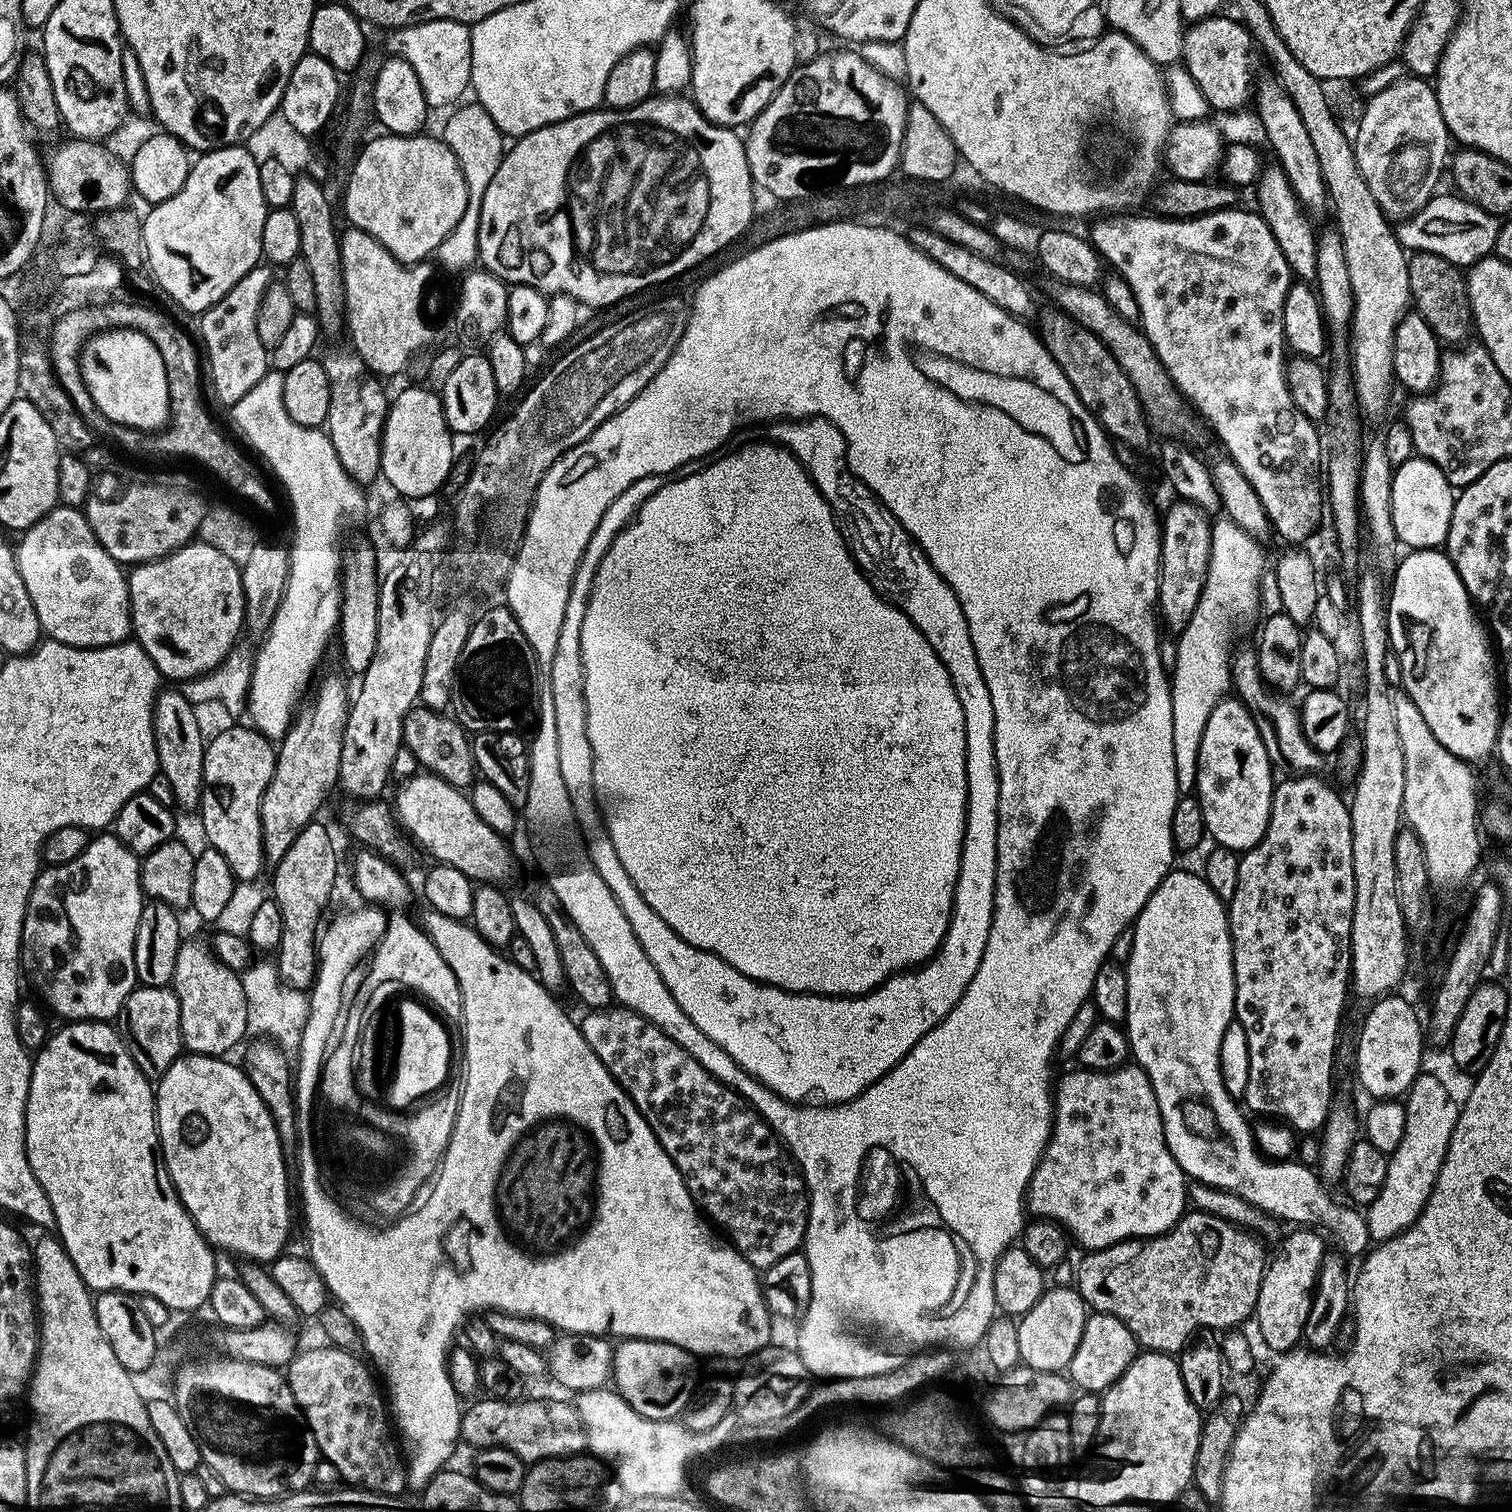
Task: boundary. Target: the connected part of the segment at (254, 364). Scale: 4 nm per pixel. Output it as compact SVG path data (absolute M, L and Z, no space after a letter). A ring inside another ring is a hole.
M268 266L252 268L245 276L238 278L234 286L230 286L230 290L221 300L214 302L214 306L207 308L199 317L200 336L204 339L205 350L208 351L206 364L207 367L208 364L212 367L212 388L225 406L238 403L270 370L269 349L264 348L261 340L258 339L258 306L262 306L262 294L266 294L266 290L274 282L271 271L273 269Z

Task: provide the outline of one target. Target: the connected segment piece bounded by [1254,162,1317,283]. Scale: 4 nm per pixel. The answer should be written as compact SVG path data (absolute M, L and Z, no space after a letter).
M1272 162L1272 165L1265 165L1261 169L1254 190L1258 200L1257 209L1270 226L1279 249L1287 259L1288 268L1299 281L1313 283L1317 276L1317 237L1315 231L1312 232L1304 216L1306 214L1289 184L1288 176L1279 163Z

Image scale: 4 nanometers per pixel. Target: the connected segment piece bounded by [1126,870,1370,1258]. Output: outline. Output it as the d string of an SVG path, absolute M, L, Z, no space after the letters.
M1173 870L1164 877L1163 882L1158 886L1158 890L1154 890L1154 894L1150 894L1146 906L1137 914L1134 921L1134 946L1130 950L1126 971L1128 974L1127 1047L1130 1049L1131 1059L1136 1059L1133 1061L1150 1078L1150 1086L1154 1090L1154 1098L1158 1098L1158 1110L1162 1114L1166 1146L1170 1146L1170 1154L1174 1154L1178 1166L1182 1166L1185 1177L1197 1184L1208 1184L1212 1188L1219 1188L1222 1192L1233 1192L1235 1196L1242 1197L1246 1203L1253 1204L1253 1206L1259 1208L1265 1216L1275 1218L1277 1221L1289 1220L1292 1226L1320 1226L1318 1224L1325 1224L1332 1231L1332 1236L1336 1239L1337 1246L1341 1248L1337 1249L1345 1257L1363 1257L1370 1248L1368 1222L1365 1213L1352 1206L1343 1208L1342 1205L1335 1204L1328 1197L1327 1190L1323 1188L1325 1185L1322 1183L1321 1177L1313 1169L1312 1173L1306 1165L1295 1164L1295 1159L1292 1158L1284 1158L1277 1162L1275 1159L1265 1156L1256 1146L1253 1125L1251 1123L1248 1125L1247 1118L1249 1119L1249 1117L1242 1111L1237 1097L1228 1093L1226 1086L1222 1082L1222 1070L1220 1069L1222 1034L1226 1034L1226 1026L1234 1023L1236 1015L1236 979L1234 978L1234 962L1232 961L1232 935L1228 925L1228 910L1225 901L1221 900L1218 894L1214 894L1214 890L1205 882L1203 875L1199 871L1179 872L1179 870Z

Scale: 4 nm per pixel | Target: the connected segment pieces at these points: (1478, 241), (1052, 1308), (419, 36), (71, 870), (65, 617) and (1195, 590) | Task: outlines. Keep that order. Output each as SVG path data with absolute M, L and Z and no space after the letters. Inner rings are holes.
M1458 194L1452 196L1433 195L1425 208L1403 219L1394 233L1401 246L1410 252L1438 254L1459 268L1468 268L1491 255L1495 251L1497 236L1500 233L1499 217L1482 210Z
M1052 1286L1017 1323L1020 1359L1027 1367L1047 1372L1064 1372L1078 1342L1082 1338L1084 1324L1090 1315L1084 1299L1075 1287Z
M434 19L410 27L396 28L387 33L386 46L392 56L402 57L418 75L426 102L431 109L451 107L471 85L471 27L452 19Z
M100 834L97 838L89 839L84 852L78 854L78 858L73 861L66 862L62 865L48 866L41 871L36 877L32 893L28 899L26 906L26 914L22 922L22 938L20 939L20 962L23 971L32 979L34 987L40 991L40 996L57 1012L63 1019L68 1022L78 1020L102 1020L111 1021L111 1016L120 1016L128 995L132 993L132 989L137 987L136 971L134 970L134 938L138 930L138 918L142 914L146 897L144 889L140 887L140 866L141 861L135 852L131 852L121 840L116 839L112 834Z
M57 505L47 512L30 528L23 531L20 544L15 547L16 565L19 573L22 574L22 580L26 585L27 593L30 594L31 601L34 603L35 613L38 614L38 620L41 631L51 640L62 642L64 645L74 646L75 648L105 648L106 645L120 644L129 639L132 632L132 621L130 619L130 602L128 580L123 567L117 563L112 555L107 554L106 550L97 542L97 536L90 527L88 517L81 509L70 508L64 505Z
M1181 498L1173 499L1168 513L1163 513L1160 530L1160 594L1158 612L1168 623L1173 634L1186 630L1190 618L1195 614L1204 592L1204 583L1208 577L1208 563L1212 553L1212 534L1209 513L1202 511L1196 504Z

